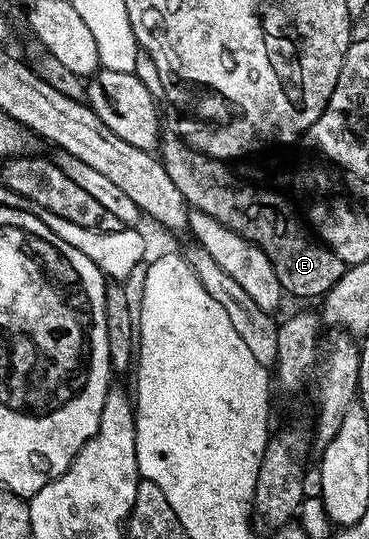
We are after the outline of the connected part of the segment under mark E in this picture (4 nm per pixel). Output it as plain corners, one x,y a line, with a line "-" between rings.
173,136
161,142
160,156
172,183
180,187
180,195
184,195
187,206
204,215
212,215
212,219
224,223
224,227
262,248
289,296
291,293
294,297
325,297
348,267
321,240
313,236
298,237
298,221
289,203
282,198
283,194
239,179
229,169
229,164
204,155
186,144
181,136

